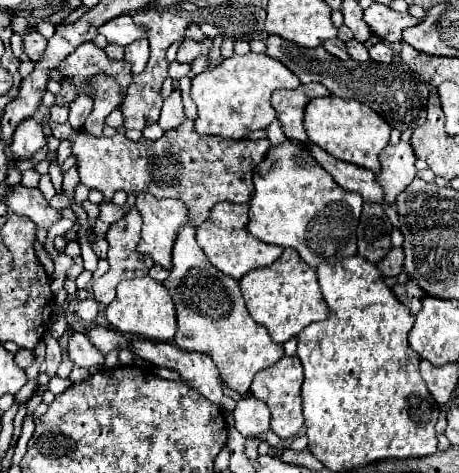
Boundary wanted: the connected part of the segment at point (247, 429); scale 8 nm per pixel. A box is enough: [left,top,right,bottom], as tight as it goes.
[233,396,271,438]

